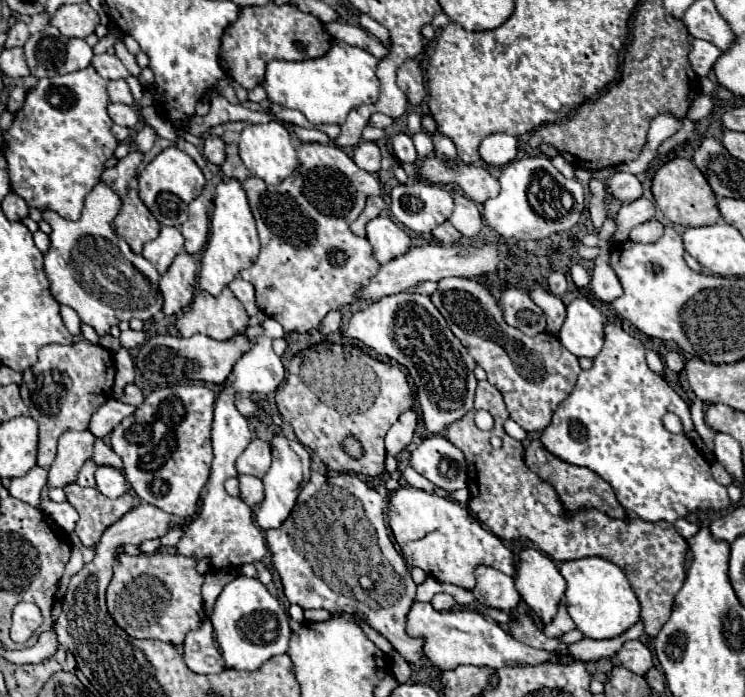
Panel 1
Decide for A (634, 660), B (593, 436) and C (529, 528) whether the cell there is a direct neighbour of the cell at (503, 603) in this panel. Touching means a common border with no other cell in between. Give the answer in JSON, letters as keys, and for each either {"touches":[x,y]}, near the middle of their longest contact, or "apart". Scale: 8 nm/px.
{"A":"apart","B":"apart","C":"apart"}

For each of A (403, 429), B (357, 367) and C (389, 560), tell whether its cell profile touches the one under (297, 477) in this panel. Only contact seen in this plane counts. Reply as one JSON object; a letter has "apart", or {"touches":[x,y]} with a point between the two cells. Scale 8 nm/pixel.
{"A":"apart","B":{"touches":[304,445]},"C":{"touches":[291,510]}}

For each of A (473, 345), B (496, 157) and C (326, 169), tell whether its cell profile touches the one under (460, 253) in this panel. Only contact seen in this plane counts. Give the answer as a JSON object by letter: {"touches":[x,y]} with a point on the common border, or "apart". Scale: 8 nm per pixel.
{"A":{"touches":[458,276]},"B":"apart","C":{"touches":[365,284]}}

